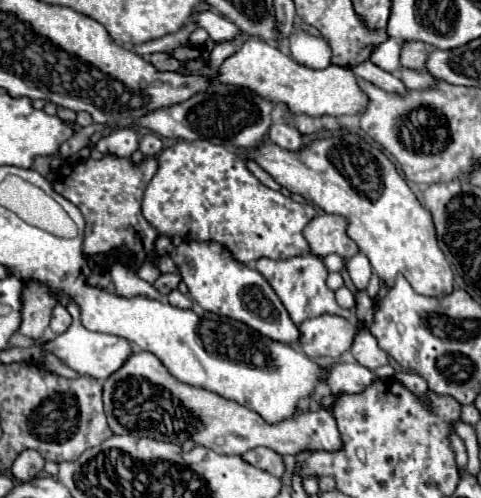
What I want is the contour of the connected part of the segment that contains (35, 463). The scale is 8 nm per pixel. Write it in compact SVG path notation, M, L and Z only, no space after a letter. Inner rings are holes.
M25 450L13 462L11 472L17 480L27 482L27 480L33 480L37 474L41 474L43 466L45 466L45 460L41 458L41 454L37 450Z

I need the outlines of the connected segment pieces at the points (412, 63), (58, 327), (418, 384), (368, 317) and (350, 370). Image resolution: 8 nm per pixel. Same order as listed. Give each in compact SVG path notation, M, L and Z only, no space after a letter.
M407 42L403 46L403 66L417 70L417 72L425 72L425 62L429 56L429 48L423 42Z
M57 304L53 308L53 316L51 316L51 330L55 334L63 334L63 330L67 330L67 326L71 326L71 314L67 312L67 308L63 304Z
M397 372L395 378L399 382L403 382L411 392L415 392L419 396L423 396L427 392L427 382L419 374L415 374L415 372Z
M358 291L355 293L356 312L360 321L364 324L371 324L374 316L375 302L365 291Z
M333 362L327 368L331 370L331 374L329 374L329 378L325 382L329 384L333 394L363 392L377 378L369 368L365 368L365 366L357 364L357 362L353 362L353 364Z

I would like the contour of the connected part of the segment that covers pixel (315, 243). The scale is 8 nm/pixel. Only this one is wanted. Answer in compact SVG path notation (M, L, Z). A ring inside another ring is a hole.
M321 214L305 226L303 234L317 256L339 254L343 260L349 260L359 252L359 246L347 236L347 220L343 216Z

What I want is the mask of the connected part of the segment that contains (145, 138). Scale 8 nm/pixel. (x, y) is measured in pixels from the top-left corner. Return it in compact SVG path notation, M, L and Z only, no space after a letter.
M148 133L141 136L139 150L145 157L155 156L163 150L163 143L155 134Z

